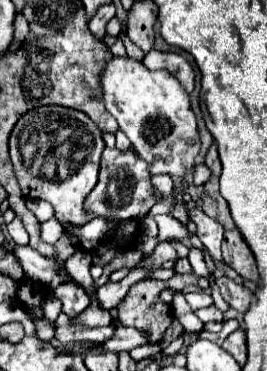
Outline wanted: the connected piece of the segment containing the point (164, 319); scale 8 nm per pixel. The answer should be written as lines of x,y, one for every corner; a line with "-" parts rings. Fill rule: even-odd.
177,274
165,282
161,280
141,280
137,284
131,286
129,294
119,302
117,310
119,310
119,324
123,326
135,326
137,330
149,334
149,344
159,344
163,338
163,332
171,326
173,322
173,312
169,308
169,304
165,304
159,294
167,288
185,288
189,282
197,284
197,276
195,274

